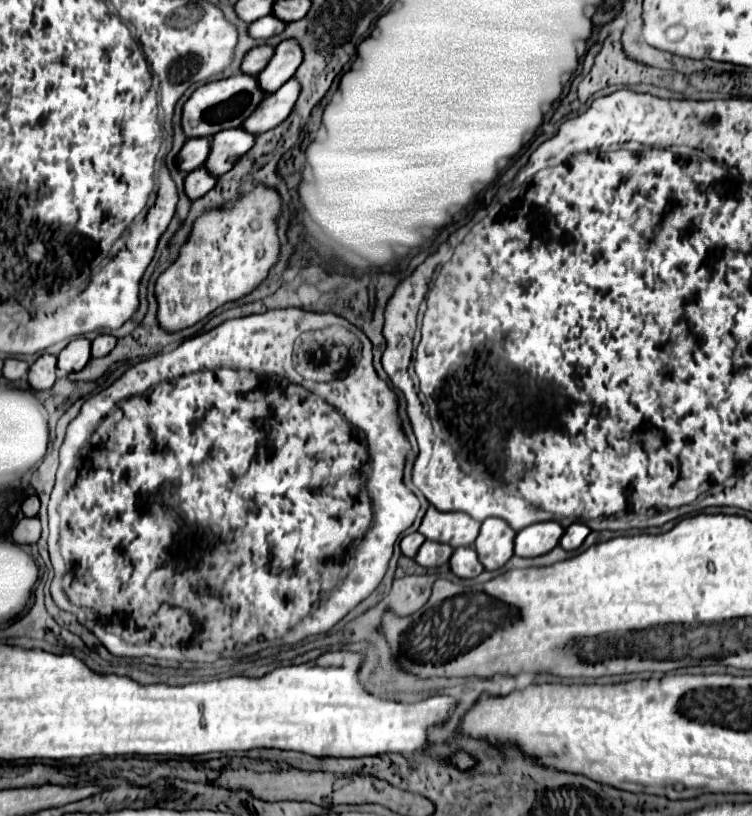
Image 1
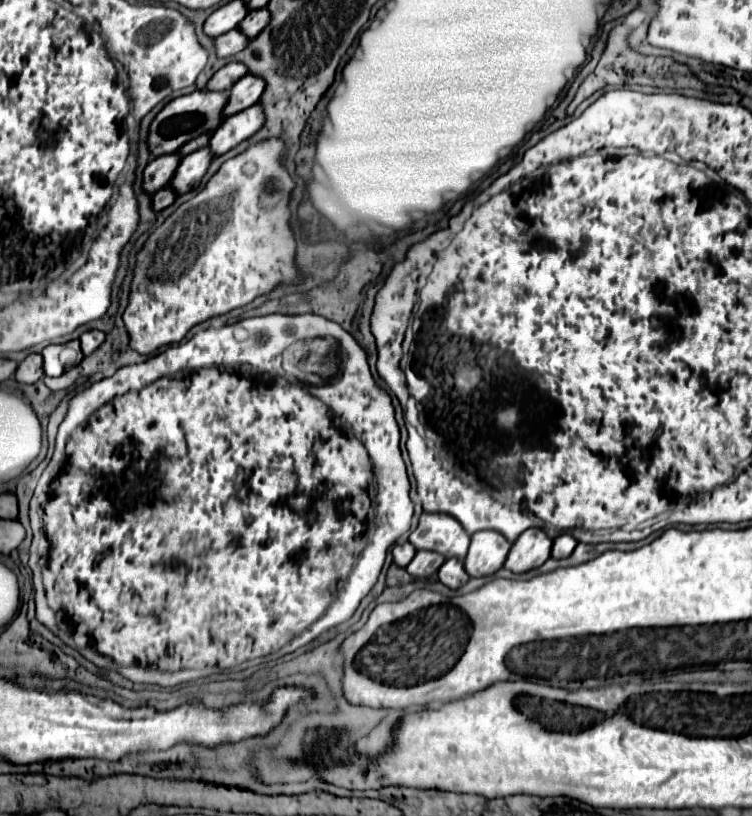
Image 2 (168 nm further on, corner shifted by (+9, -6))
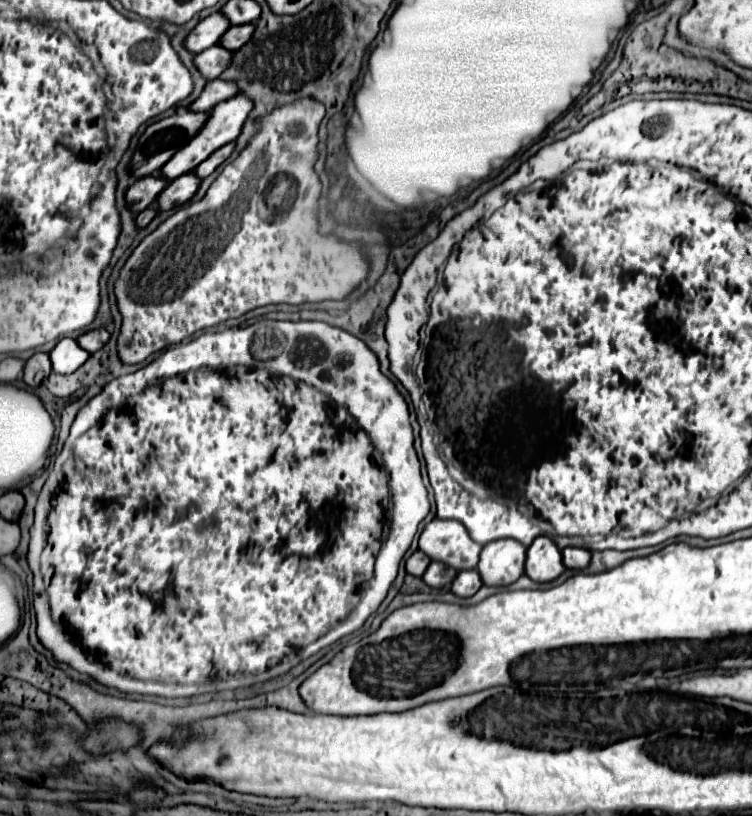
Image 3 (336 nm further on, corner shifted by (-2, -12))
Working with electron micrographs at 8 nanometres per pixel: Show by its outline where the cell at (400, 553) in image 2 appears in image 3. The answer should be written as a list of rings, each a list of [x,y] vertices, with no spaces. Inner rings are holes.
[[[416,550],[416,552],[408,558],[408,562],[406,562],[406,572],[412,574],[412,576],[422,576],[422,572],[428,568],[430,562],[432,562],[432,560],[430,560],[422,550]]]

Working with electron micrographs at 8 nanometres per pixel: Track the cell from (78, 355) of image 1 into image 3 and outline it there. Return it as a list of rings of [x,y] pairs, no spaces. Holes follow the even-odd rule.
[[[62,338],[54,350],[50,352],[50,360],[52,360],[52,370],[58,374],[70,374],[74,370],[78,370],[86,360],[88,360],[88,352],[82,350],[76,340],[72,338]]]

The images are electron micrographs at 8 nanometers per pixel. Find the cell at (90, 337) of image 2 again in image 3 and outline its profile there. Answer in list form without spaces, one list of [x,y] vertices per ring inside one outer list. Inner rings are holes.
[[[96,328],[96,330],[88,330],[88,332],[80,334],[80,336],[76,338],[76,342],[78,342],[78,346],[84,348],[86,352],[94,354],[94,352],[98,352],[98,350],[108,342],[108,338],[110,338],[110,334],[108,334],[106,328]]]

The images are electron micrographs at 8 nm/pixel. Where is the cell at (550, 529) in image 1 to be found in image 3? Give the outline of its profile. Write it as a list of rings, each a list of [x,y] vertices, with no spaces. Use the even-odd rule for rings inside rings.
[[[538,536],[526,552],[526,576],[534,582],[550,582],[564,570],[560,548],[548,536]]]

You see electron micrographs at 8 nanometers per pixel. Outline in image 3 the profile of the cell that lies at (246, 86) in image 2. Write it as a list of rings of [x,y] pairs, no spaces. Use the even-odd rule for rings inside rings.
[[[238,94],[238,96],[234,96],[234,98],[226,100],[226,102],[220,102],[216,108],[210,110],[208,124],[204,124],[204,128],[202,128],[188,144],[184,144],[184,148],[180,148],[180,152],[176,152],[176,156],[172,156],[172,160],[168,160],[168,164],[164,164],[164,168],[160,170],[160,176],[162,176],[164,180],[172,182],[174,178],[178,178],[178,176],[182,176],[182,174],[192,172],[200,162],[204,162],[204,160],[206,160],[212,152],[216,152],[220,146],[224,146],[224,144],[228,144],[228,142],[234,142],[236,136],[238,136],[240,130],[242,130],[244,120],[248,118],[250,110],[252,110],[252,102],[250,102],[246,96],[242,96],[242,94]]]

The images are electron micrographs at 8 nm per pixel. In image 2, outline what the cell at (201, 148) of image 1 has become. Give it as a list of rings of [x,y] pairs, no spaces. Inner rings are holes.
[[[173,152],[173,154],[167,154],[167,156],[159,156],[155,160],[149,162],[149,166],[145,168],[145,178],[143,178],[143,188],[147,192],[157,192],[165,186],[169,186],[177,166],[181,164],[183,156],[179,152]]]

